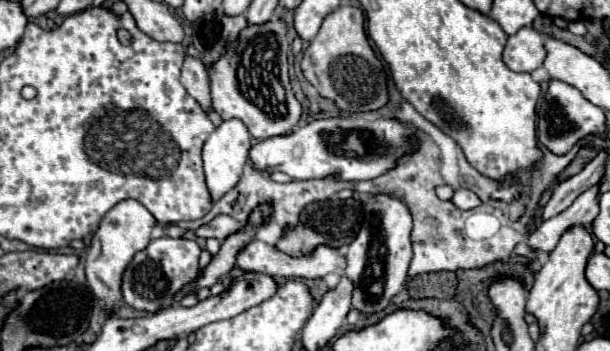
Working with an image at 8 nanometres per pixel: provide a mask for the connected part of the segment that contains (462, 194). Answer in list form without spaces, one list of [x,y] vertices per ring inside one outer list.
[[[462,187],[454,191],[454,195],[452,195],[450,201],[452,201],[458,209],[474,209],[474,207],[480,205],[478,195],[472,193],[472,191],[468,191],[468,189],[462,189]]]

